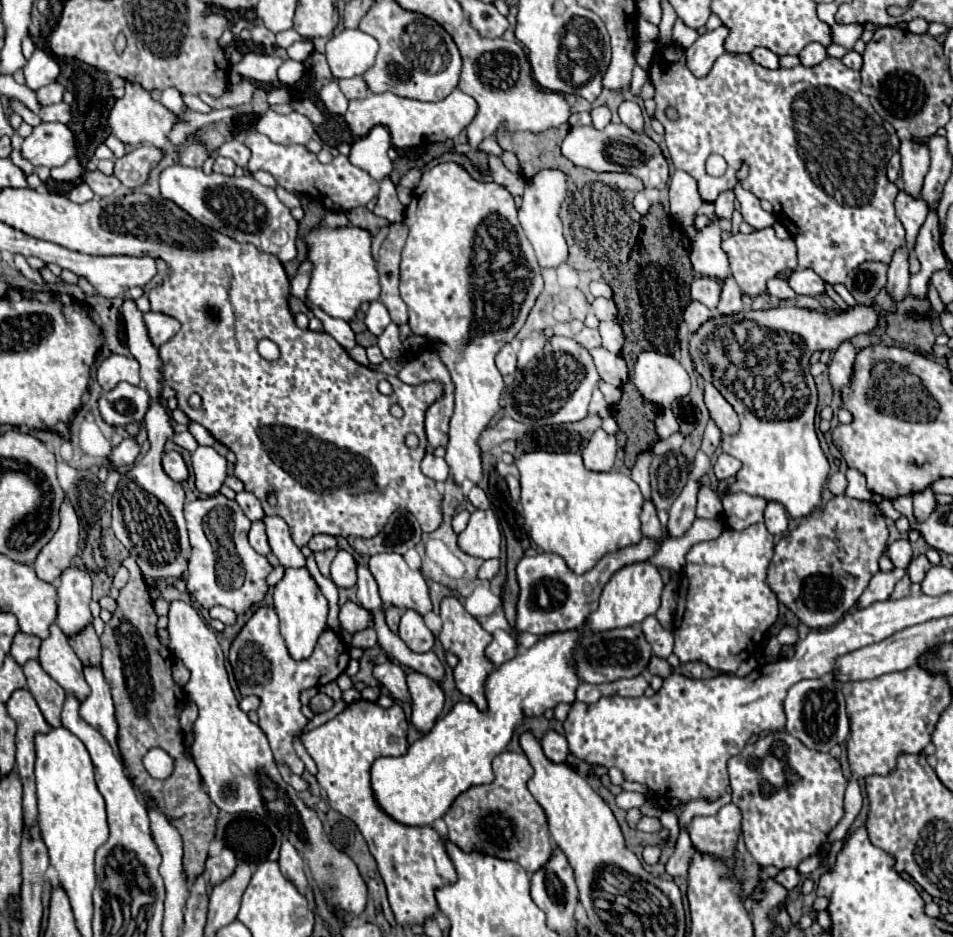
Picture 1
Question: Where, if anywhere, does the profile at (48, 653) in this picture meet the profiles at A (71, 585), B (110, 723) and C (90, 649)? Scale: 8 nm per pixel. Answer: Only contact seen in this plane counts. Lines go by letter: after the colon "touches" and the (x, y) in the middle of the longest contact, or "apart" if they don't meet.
A: touches (61, 630)
B: touches (87, 684)
C: touches (75, 652)

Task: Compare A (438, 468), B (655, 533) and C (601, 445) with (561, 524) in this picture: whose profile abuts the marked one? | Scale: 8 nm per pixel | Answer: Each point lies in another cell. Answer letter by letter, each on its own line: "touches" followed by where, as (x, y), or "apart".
A: apart
B: touches (640, 519)
C: touches (590, 469)

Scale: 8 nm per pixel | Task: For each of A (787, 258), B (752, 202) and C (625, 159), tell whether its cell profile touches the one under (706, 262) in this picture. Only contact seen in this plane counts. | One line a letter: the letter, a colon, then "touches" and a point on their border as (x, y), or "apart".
A: touches (726, 254)
B: apart
C: apart

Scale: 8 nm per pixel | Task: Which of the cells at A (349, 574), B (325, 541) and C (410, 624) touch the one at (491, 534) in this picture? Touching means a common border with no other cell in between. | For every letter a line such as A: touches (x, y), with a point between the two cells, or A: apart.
A: apart
B: apart
C: apart

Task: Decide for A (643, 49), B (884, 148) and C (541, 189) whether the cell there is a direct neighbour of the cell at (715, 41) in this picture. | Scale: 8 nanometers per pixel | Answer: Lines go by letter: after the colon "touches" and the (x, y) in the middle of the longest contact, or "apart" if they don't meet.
A: apart
B: touches (693, 73)
C: apart

